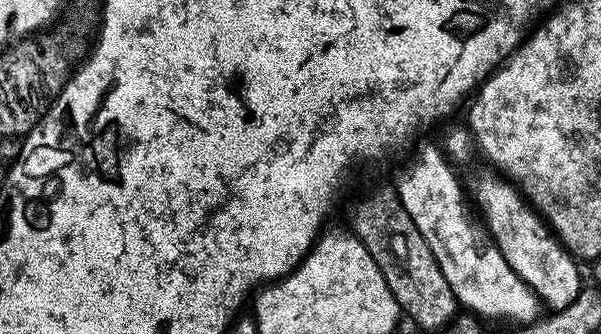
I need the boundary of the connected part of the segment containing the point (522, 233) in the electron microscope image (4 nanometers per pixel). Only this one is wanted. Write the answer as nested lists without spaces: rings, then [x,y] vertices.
[[[492,170],[488,172],[475,180],[474,198],[486,217],[493,243],[508,261],[509,267],[534,290],[541,303],[546,305],[547,302],[554,312],[568,308],[584,287],[579,263],[557,239],[546,220],[530,206],[522,192],[503,175]]]

